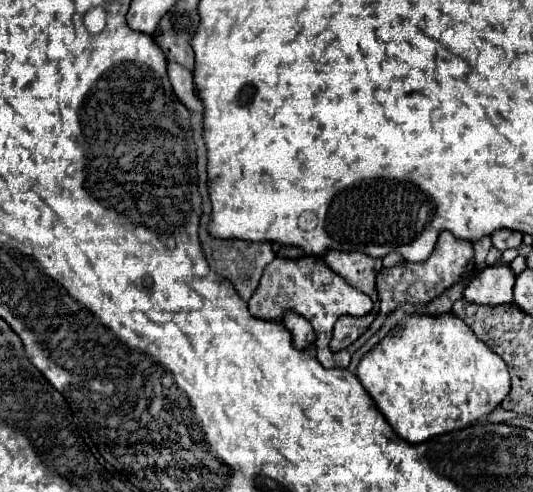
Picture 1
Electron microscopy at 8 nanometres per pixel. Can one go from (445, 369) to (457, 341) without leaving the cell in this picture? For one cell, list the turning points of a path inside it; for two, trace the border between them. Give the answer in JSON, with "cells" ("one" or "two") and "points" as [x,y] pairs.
{"cells":"one","points":[[447,370]]}

